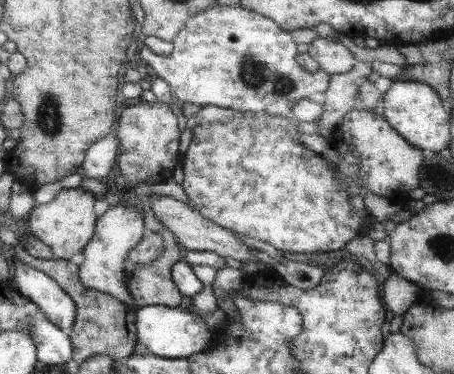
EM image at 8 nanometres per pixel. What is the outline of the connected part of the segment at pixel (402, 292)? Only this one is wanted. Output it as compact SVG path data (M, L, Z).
M391 272L384 282L384 305L395 316L404 315L414 304L418 303L419 287L402 279L398 273Z

